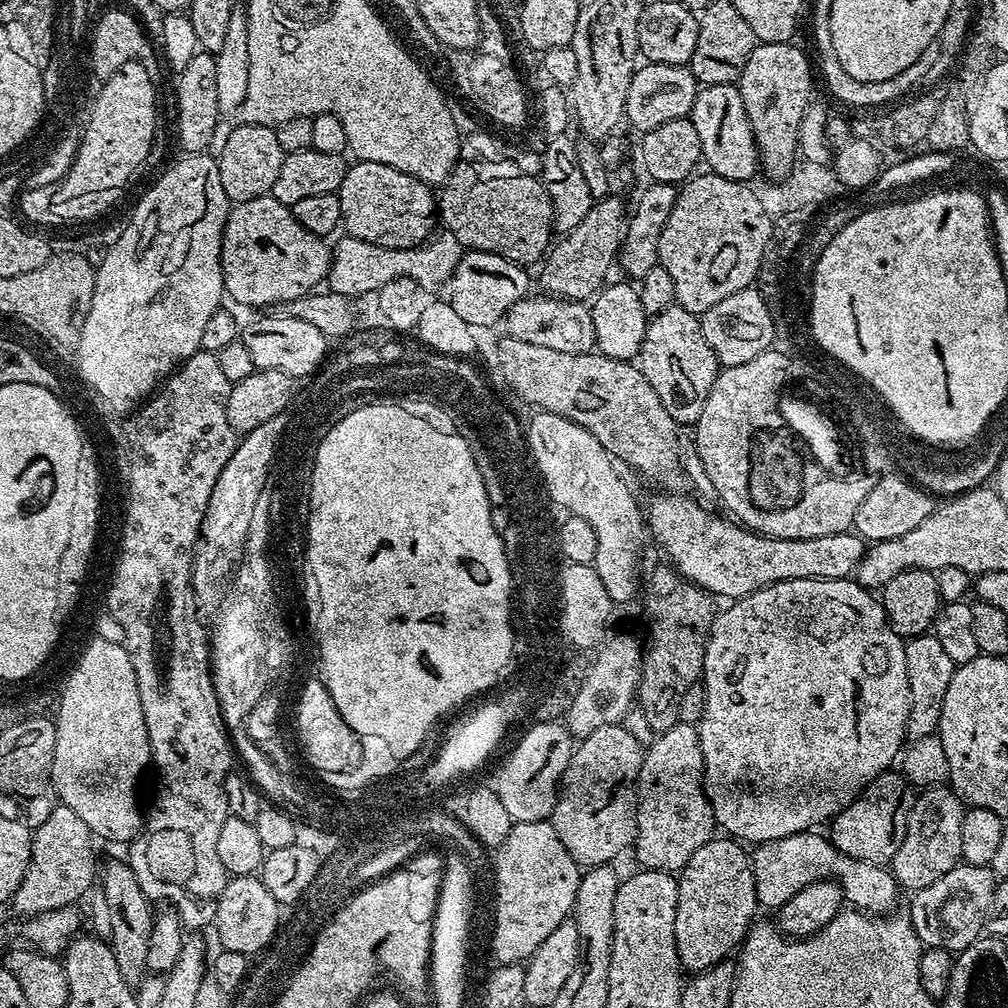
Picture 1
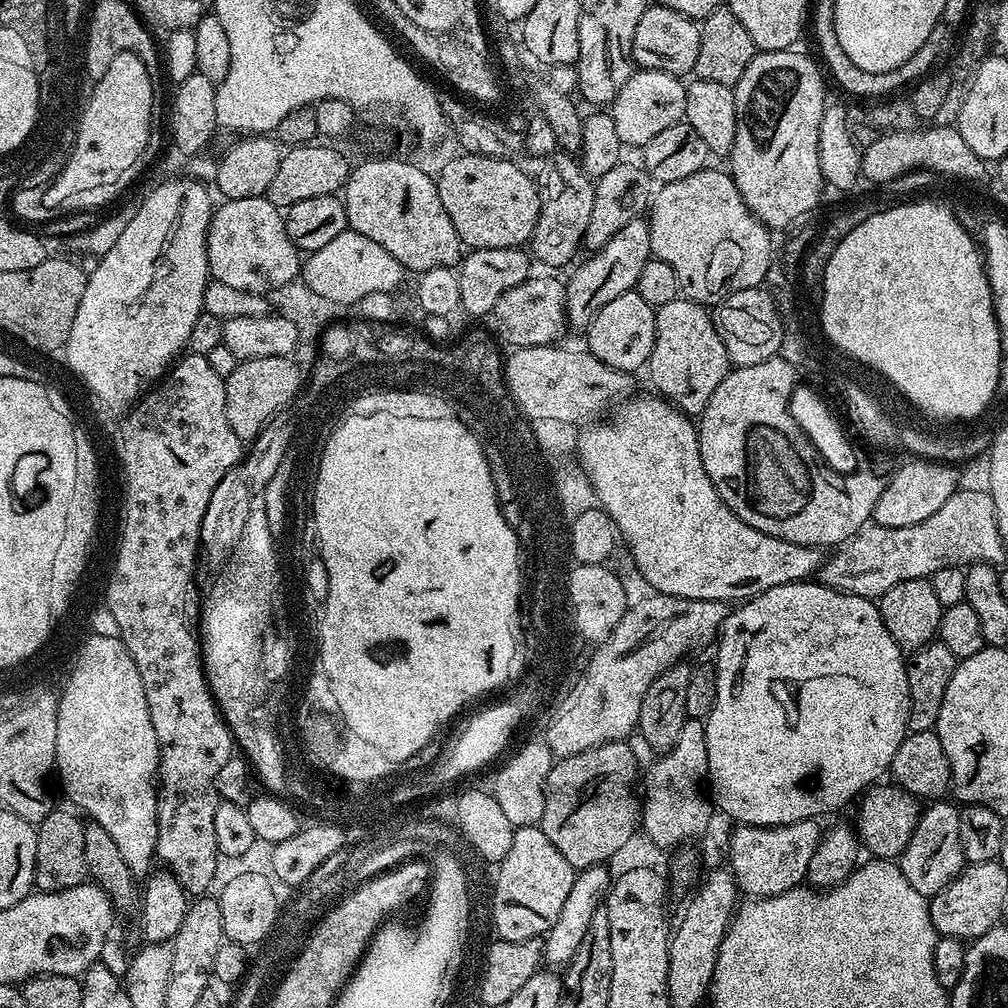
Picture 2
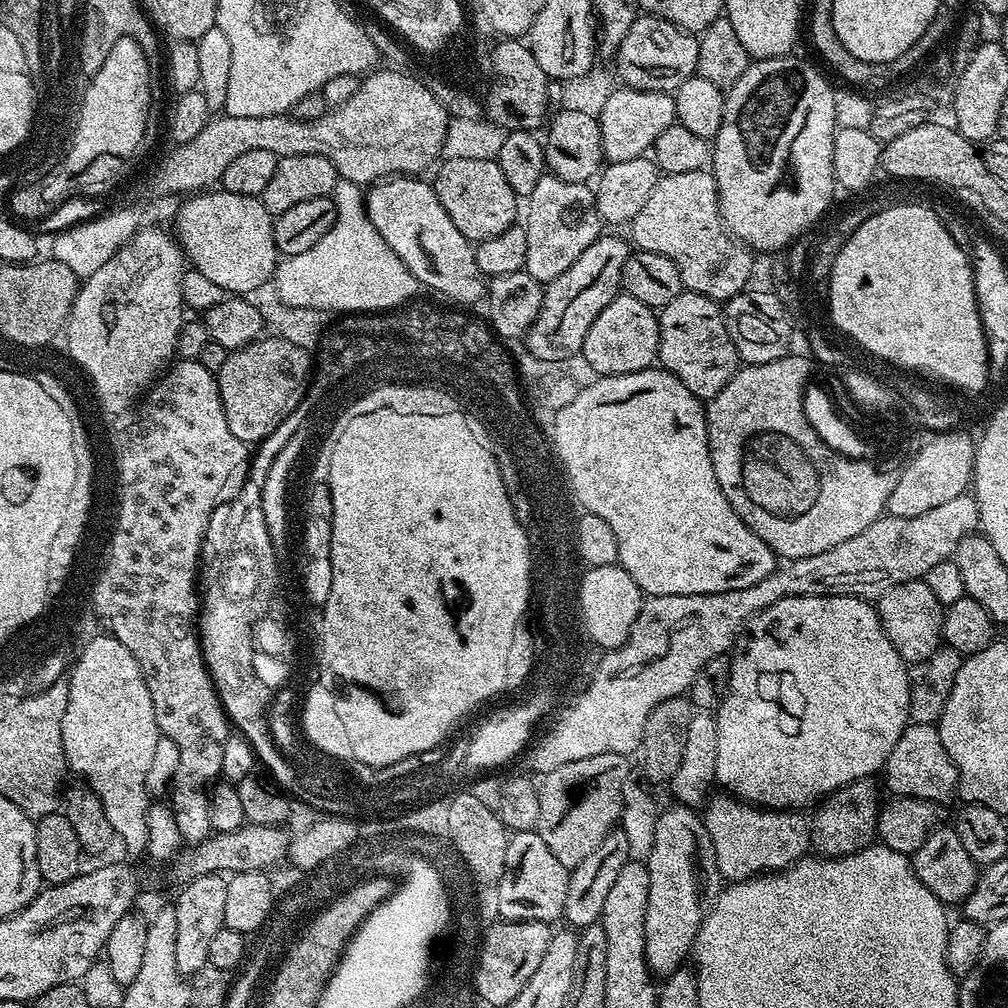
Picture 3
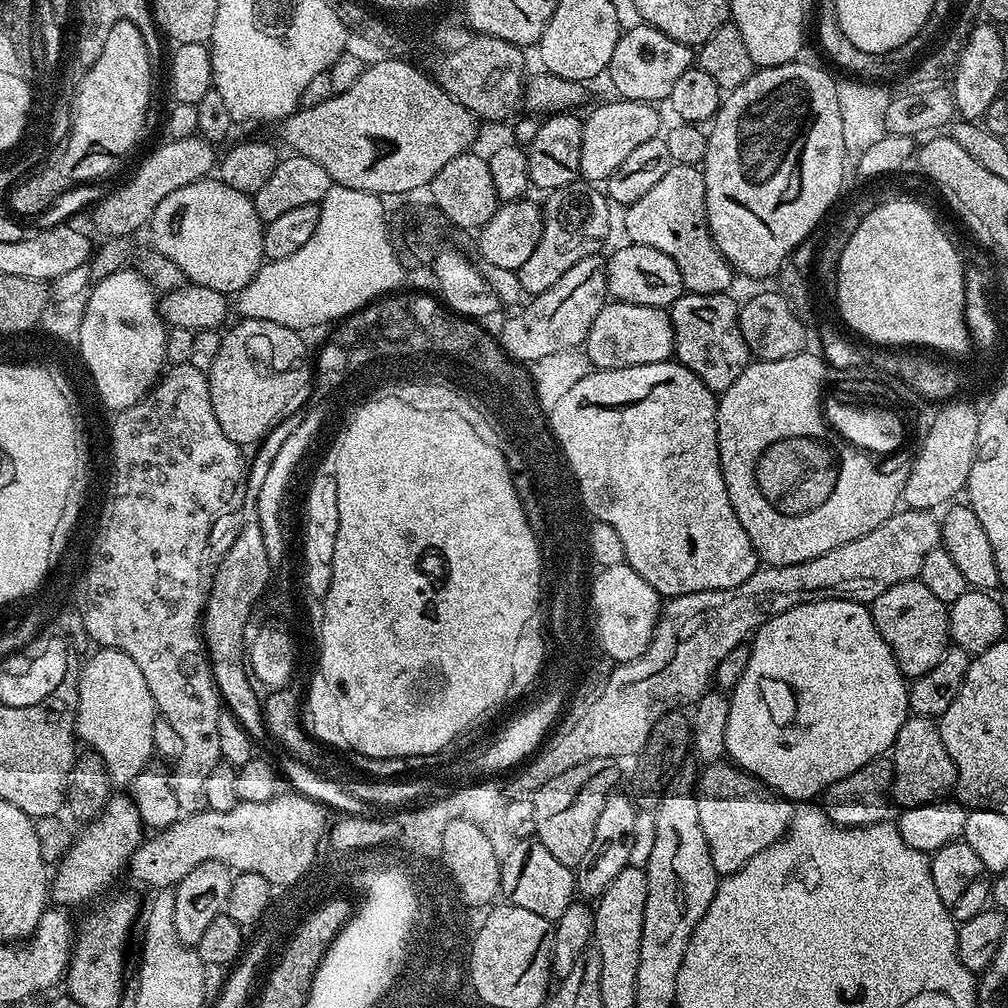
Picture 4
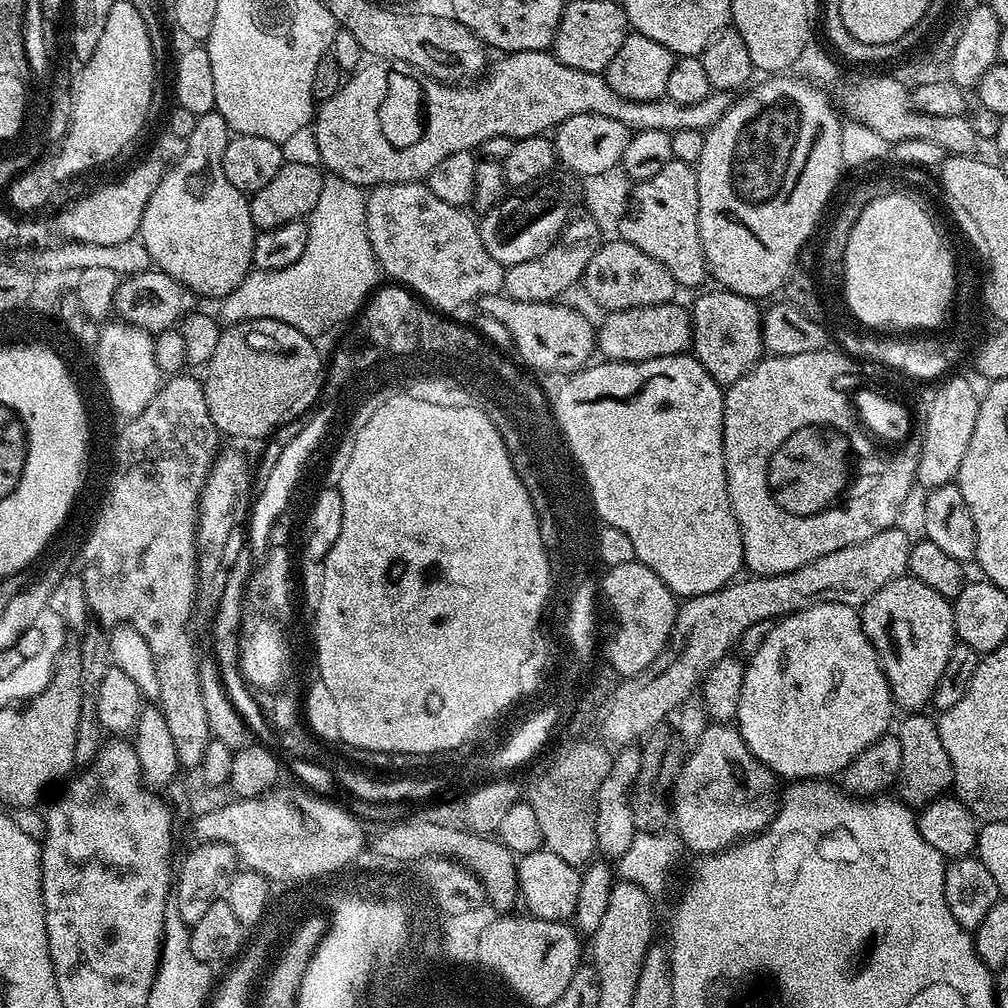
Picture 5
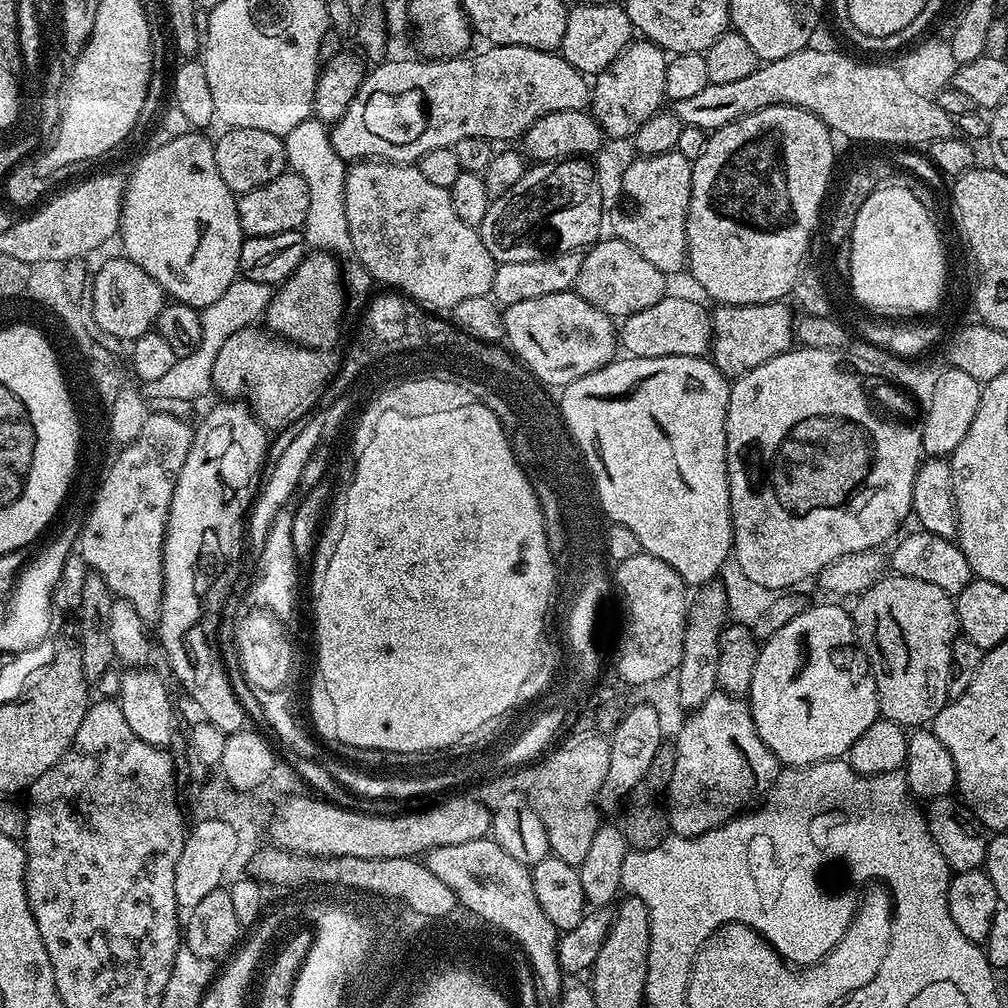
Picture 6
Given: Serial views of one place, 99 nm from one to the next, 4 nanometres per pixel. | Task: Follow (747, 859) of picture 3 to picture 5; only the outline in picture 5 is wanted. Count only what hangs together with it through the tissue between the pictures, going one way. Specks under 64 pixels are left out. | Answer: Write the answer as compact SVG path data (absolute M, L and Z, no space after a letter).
M728 722L709 723L672 785L670 820L679 843L705 857L764 831L780 807L782 792L776 783L776 773L754 758L739 728Z

